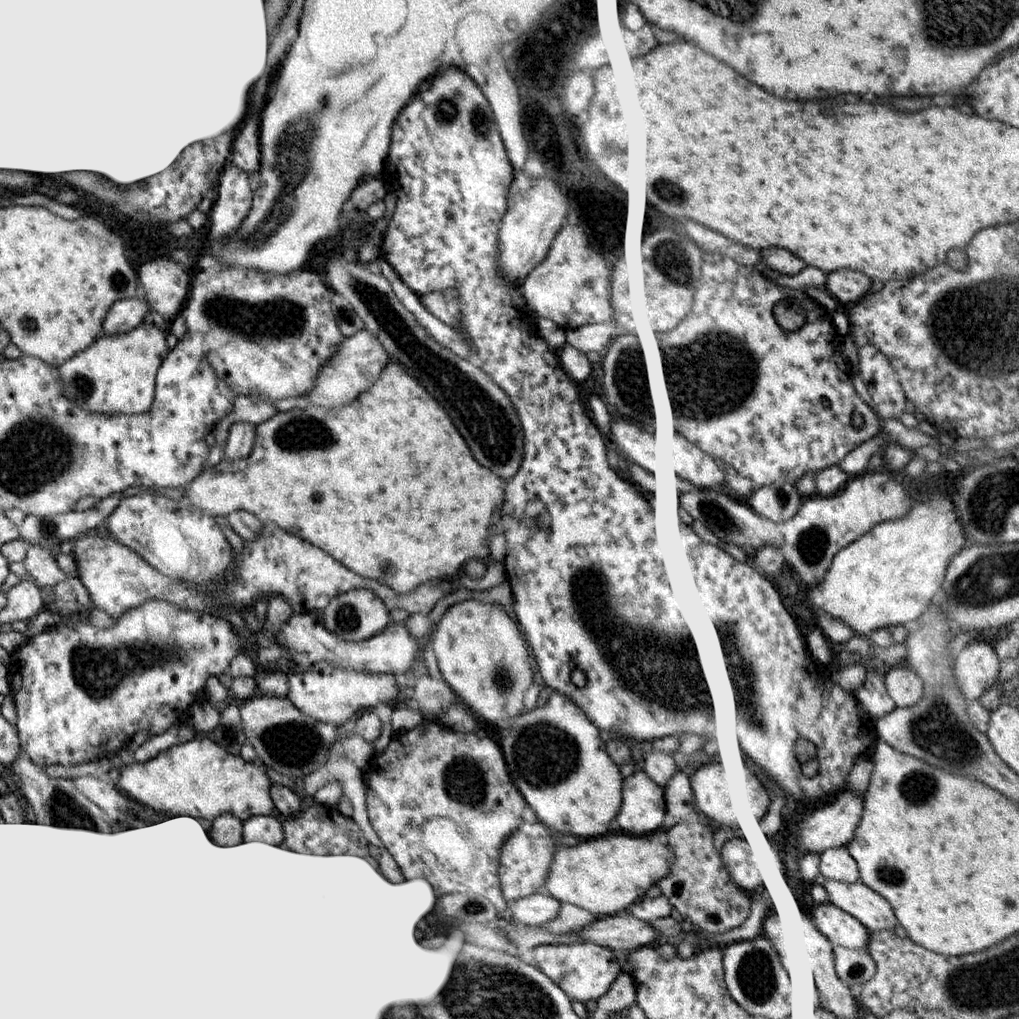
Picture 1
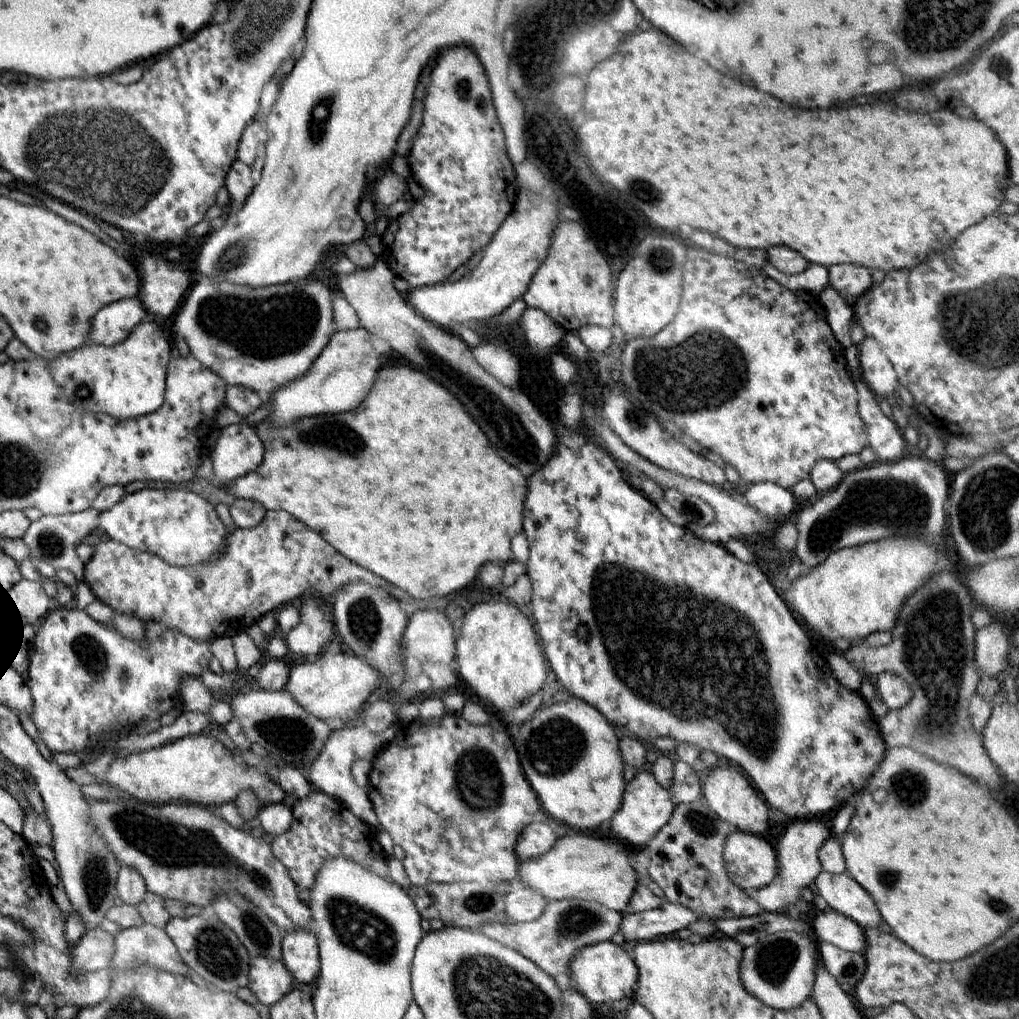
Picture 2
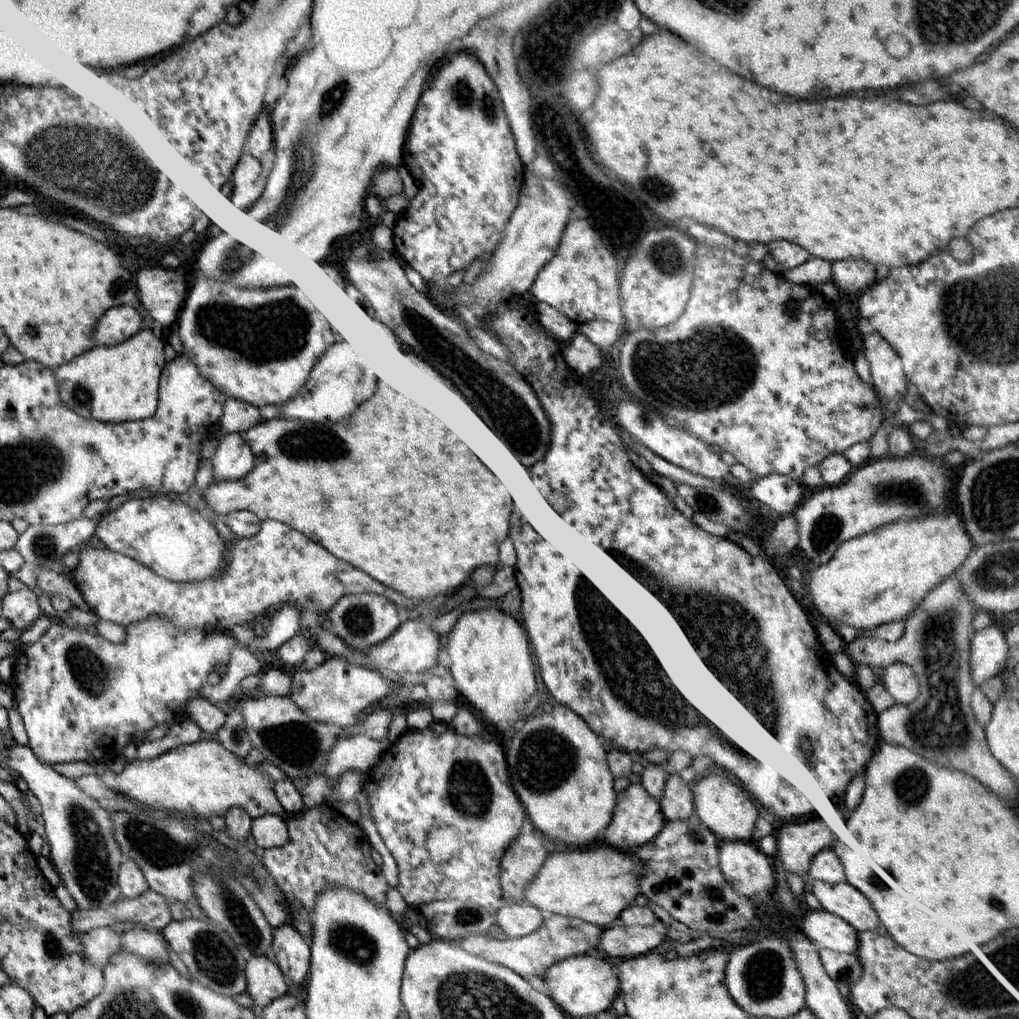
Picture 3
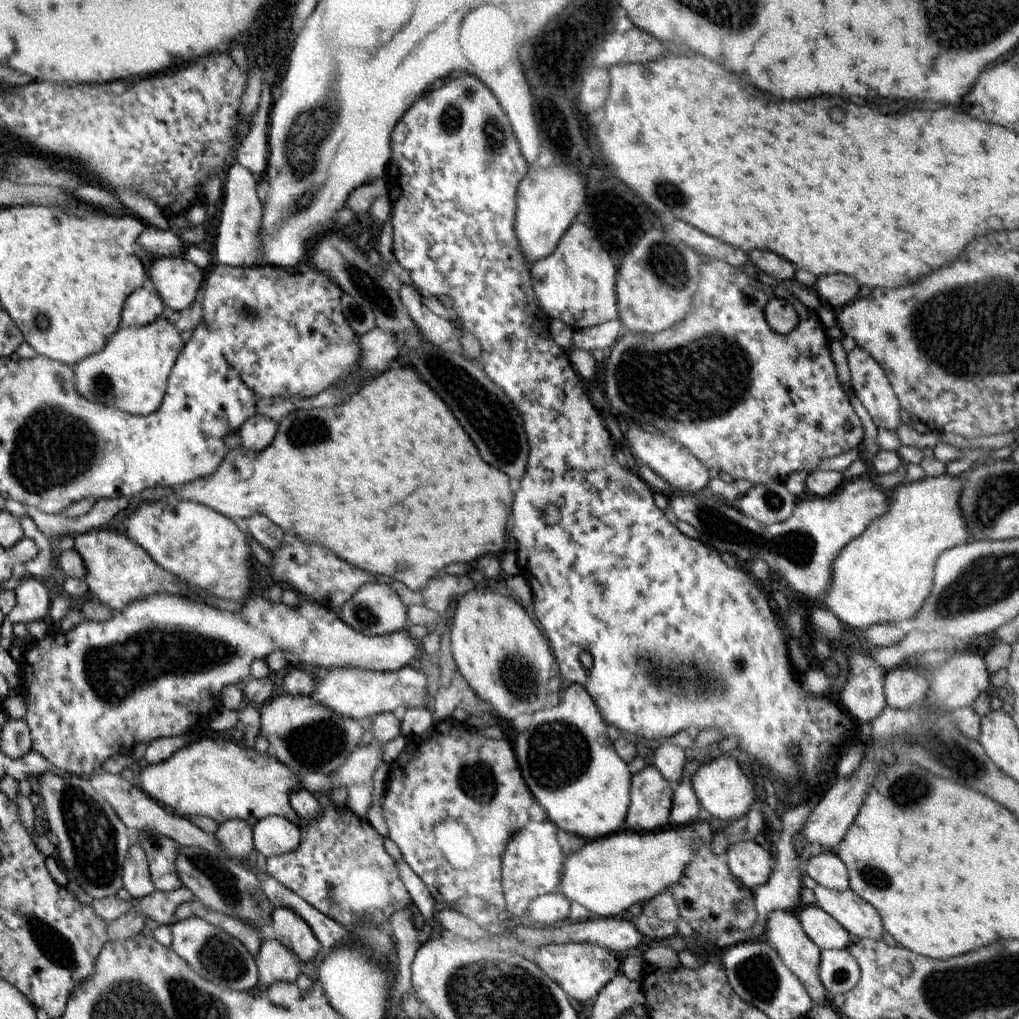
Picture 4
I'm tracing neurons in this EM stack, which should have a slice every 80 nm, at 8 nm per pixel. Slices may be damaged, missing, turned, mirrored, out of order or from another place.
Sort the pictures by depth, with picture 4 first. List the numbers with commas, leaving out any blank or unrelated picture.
4, 1, 3, 2

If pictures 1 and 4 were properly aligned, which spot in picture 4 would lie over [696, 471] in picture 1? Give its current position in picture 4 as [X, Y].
[688, 472]

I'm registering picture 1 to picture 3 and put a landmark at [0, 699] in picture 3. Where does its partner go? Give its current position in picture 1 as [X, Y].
[0, 693]

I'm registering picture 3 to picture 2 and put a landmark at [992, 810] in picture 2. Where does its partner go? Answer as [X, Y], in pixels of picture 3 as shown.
[993, 809]

